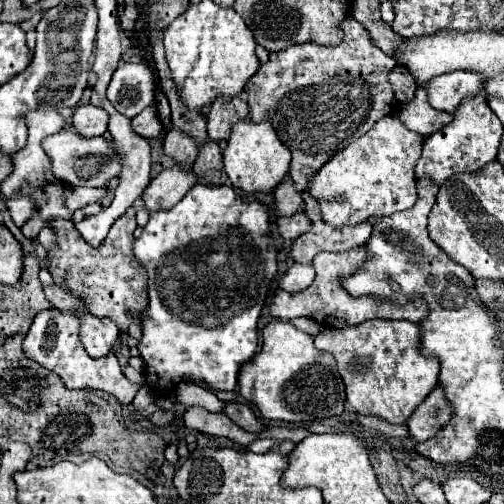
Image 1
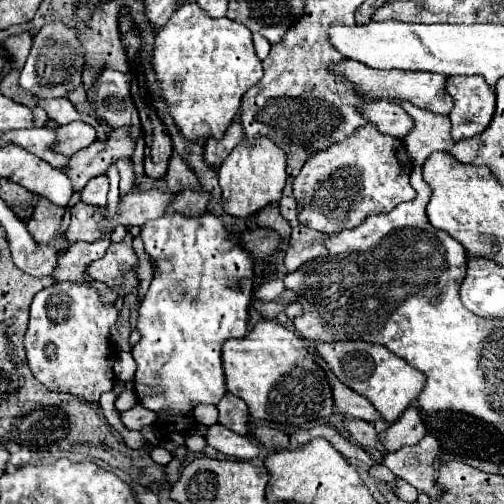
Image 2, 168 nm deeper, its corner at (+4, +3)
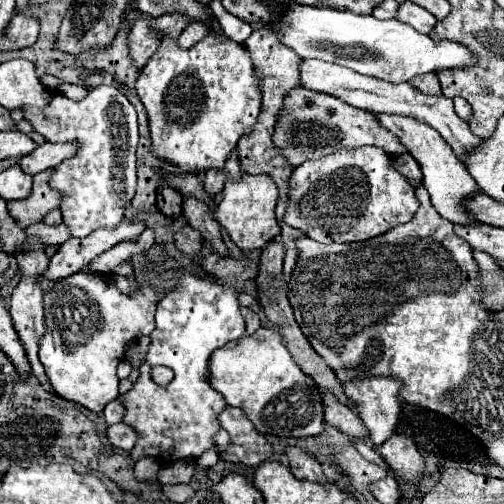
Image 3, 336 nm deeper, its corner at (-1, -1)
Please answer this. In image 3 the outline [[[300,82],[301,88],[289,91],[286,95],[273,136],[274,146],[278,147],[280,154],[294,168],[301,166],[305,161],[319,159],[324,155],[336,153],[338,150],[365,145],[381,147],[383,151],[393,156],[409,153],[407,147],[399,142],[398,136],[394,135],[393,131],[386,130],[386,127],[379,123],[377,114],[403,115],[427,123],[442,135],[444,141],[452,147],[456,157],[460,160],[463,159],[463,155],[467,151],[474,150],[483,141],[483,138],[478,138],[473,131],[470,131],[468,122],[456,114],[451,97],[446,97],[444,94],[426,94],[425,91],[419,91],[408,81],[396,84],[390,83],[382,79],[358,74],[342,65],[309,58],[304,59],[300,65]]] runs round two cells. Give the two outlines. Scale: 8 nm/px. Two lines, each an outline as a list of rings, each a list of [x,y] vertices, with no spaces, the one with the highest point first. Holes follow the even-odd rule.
[[[309,58],[304,59],[300,65],[300,82],[301,88],[333,95],[333,97],[342,99],[348,106],[363,109],[363,111],[370,111],[375,114],[403,115],[427,123],[442,135],[444,141],[452,147],[456,157],[460,160],[463,159],[463,155],[467,151],[474,150],[483,141],[483,138],[478,138],[473,131],[470,131],[468,122],[456,114],[451,97],[446,97],[444,94],[426,94],[425,91],[419,91],[408,81],[390,83],[382,79],[358,74],[342,65]]]
[[[306,88],[289,91],[286,95],[275,127],[273,143],[294,168],[305,161],[319,159],[338,150],[365,145],[381,147],[393,156],[409,153],[407,147],[399,142],[398,136],[379,123],[374,112],[348,106],[338,97]]]

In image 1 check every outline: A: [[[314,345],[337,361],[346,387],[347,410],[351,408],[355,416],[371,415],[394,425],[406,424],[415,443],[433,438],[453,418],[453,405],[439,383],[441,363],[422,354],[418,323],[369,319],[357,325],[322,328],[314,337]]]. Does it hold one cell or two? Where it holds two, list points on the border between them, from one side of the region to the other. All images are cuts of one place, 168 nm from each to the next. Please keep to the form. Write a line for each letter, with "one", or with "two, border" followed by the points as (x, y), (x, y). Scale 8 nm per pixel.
A: two, border (439, 385), (410, 414), (406, 425)

